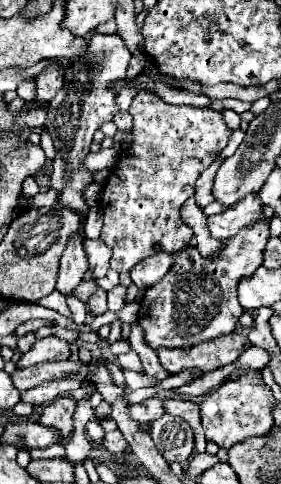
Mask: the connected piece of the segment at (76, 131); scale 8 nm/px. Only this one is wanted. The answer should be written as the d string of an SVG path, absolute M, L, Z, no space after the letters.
M94 34L90 40L88 54L84 54L84 58L78 58L72 64L72 72L64 74L64 86L50 100L50 110L44 124L56 148L56 158L52 162L52 174L50 174L50 188L58 190L58 206L68 206L84 216L88 214L84 190L94 182L92 172L88 172L88 168L84 166L84 158L90 152L94 132L104 122L110 122L116 112L120 112L114 100L118 96L118 88L110 86L126 80L126 68L130 56L132 56L130 50L126 48L124 40L118 34L114 36Z

